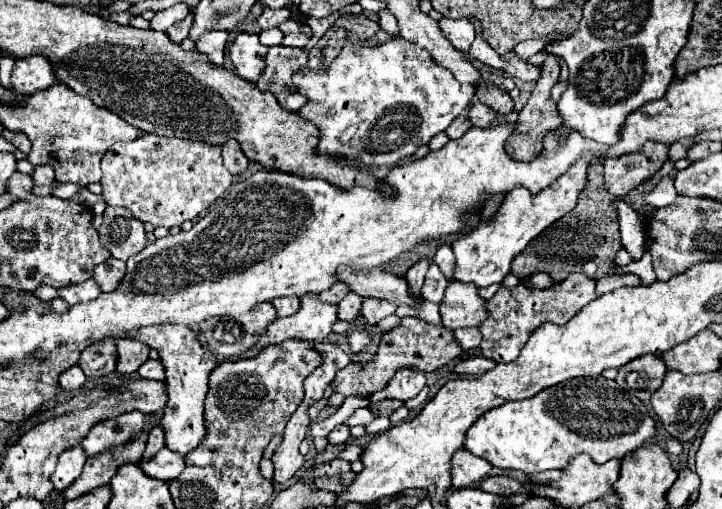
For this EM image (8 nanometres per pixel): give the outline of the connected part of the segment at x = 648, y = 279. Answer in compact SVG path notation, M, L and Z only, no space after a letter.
M647 251L641 257L641 261L629 263L627 267L619 267L615 273L635 273L635 275L639 275L641 283L655 283L657 281L657 277L653 275L653 263L651 263L651 257L647 255Z

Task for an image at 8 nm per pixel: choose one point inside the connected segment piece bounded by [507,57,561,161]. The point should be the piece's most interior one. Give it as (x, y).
(540, 115)

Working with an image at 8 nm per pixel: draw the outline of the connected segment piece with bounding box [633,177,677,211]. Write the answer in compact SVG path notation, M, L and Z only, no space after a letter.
M663 177L657 185L657 189L653 189L645 199L641 199L633 209L635 211L641 211L643 205L653 205L653 207L667 207L675 201L677 197L677 191L673 187L673 179L671 177Z

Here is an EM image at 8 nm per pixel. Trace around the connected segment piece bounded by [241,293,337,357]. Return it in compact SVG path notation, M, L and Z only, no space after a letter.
M307 293L301 297L301 309L285 319L275 319L263 339L241 357L255 357L263 347L275 345L287 339L325 339L337 321L335 303L319 303L317 293Z

